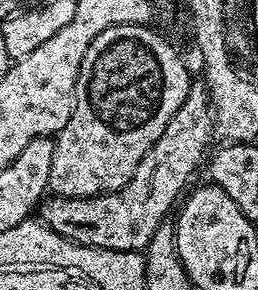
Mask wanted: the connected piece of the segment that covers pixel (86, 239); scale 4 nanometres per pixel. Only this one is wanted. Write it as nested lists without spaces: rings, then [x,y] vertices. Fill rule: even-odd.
[[[202,83],[191,84],[190,94],[183,98],[176,115],[168,119],[168,127],[164,127],[160,139],[156,139],[144,159],[140,159],[132,179],[128,179],[124,187],[98,197],[50,195],[38,205],[37,216],[43,225],[52,227],[56,235],[64,235],[64,239],[72,239],[77,245],[125,253],[145,250],[152,235],[156,235],[158,228],[169,218],[166,216],[170,208],[172,213],[187,192],[186,184],[197,169],[214,130],[207,89]]]

